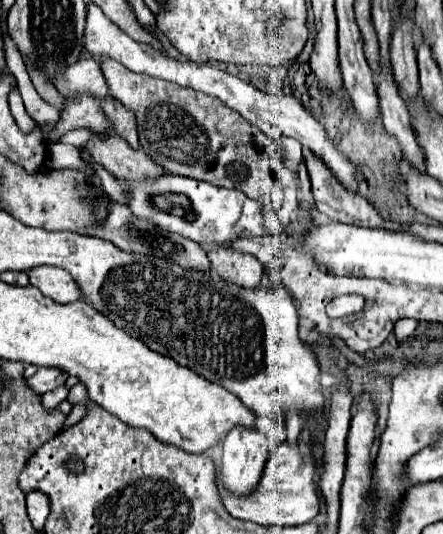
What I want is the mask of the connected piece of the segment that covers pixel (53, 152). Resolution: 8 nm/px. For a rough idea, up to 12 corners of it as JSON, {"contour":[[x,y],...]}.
{"contour":[[49,143],[45,165],[63,169],[75,167],[93,177],[73,145]]}

